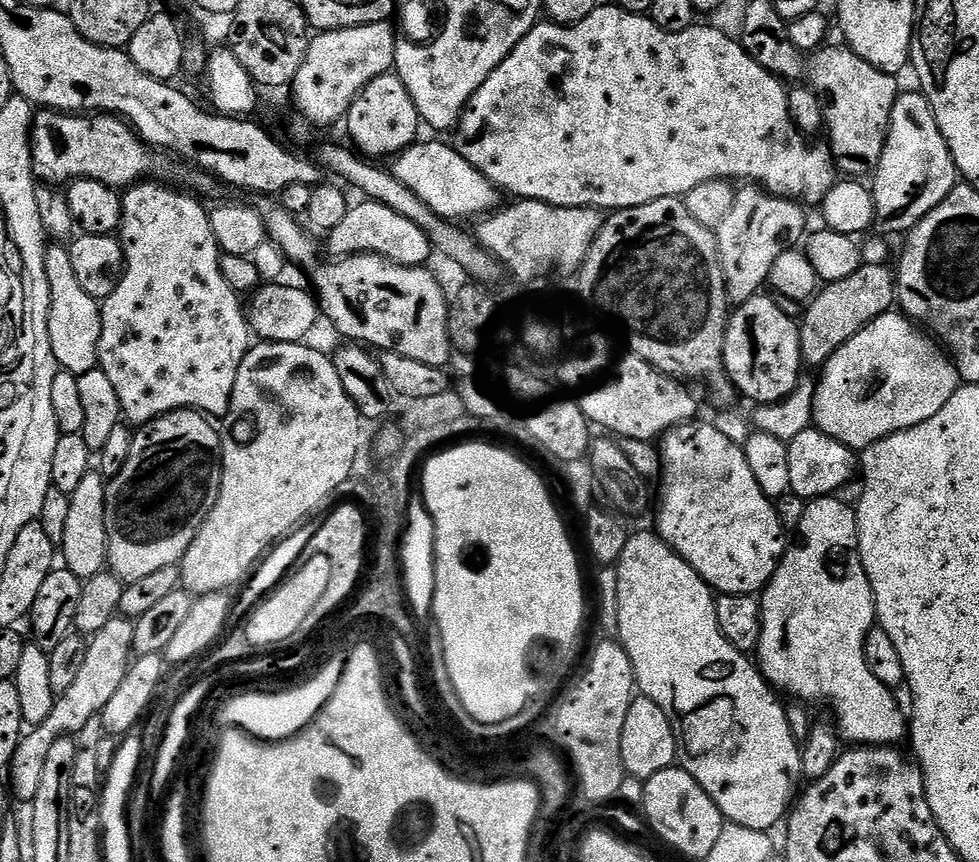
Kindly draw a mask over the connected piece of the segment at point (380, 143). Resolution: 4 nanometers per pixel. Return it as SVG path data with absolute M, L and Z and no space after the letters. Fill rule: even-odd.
M392 72L374 78L374 82L370 82L359 92L348 111L347 124L347 139L354 145L355 151L368 158L399 156L410 145L417 143L419 136L416 135L422 129L422 121L414 106L414 98L410 98L410 90L406 90L400 77Z

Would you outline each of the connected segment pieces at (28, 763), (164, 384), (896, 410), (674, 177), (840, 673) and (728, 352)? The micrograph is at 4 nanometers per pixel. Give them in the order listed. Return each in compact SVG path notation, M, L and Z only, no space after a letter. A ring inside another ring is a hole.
M117 614L113 620L106 622L98 634L88 640L86 659L70 690L56 697L54 710L50 710L50 718L46 722L35 725L20 737L18 750L14 750L12 765L6 769L6 780L10 792L17 800L31 802L36 799L42 783L42 773L46 767L46 757L54 742L75 737L90 722L90 718L100 715L100 711L110 702L110 698L122 686L122 678L126 678L128 669L134 659L134 623L127 616Z
M141 182L132 185L123 193L123 218L120 219L118 239L124 251L124 274L120 277L118 286L100 304L102 318L102 338L100 339L100 362L98 367L110 378L114 390L118 390L118 402L123 419L135 426L149 424L167 412L177 412L180 408L190 408L194 412L203 412L209 418L222 418L228 413L228 407L234 394L234 378L238 378L238 366L242 366L242 358L247 354L250 341L250 329L245 305L234 290L230 290L226 278L222 278L222 255L218 242L214 238L212 217L209 209L203 208L192 196L179 192L176 188L167 188L156 182Z
M896 310L883 312L874 318L850 342L846 342L823 364L821 376L815 381L812 424L822 434L837 439L853 450L869 448L874 442L895 432L918 426L926 418L934 418L954 395L961 378L949 353L931 335L925 334L907 316Z
M597 6L577 24L538 22L496 67L494 74L490 74L490 78L478 86L454 129L454 147L462 154L462 158L466 158L466 162L470 162L470 166L478 169L501 193L509 192L512 198L541 200L563 208L637 208L658 198L683 198L690 190L694 190L694 186L702 186L702 182L711 180L755 182L772 196L785 196L788 200L819 206L838 179L834 157L823 143L808 145L802 137L796 136L800 134L788 118L789 89L785 81L754 62L739 39L732 37L731 40L726 33L716 28L700 27L693 26L681 32L663 32L647 15L615 6Z
M835 495L809 500L798 525L800 541L789 547L776 567L776 573L762 589L760 621L762 634L754 653L765 680L777 693L789 692L793 701L817 700L829 704L836 715L835 727L841 741L852 746L896 746L906 736L906 716L896 705L893 689L887 688L866 666L866 634L877 623L876 603L860 561L856 537L856 514Z
M757 294L731 313L728 329L724 335L724 371L727 372L733 389L757 405L778 403L785 400L797 389L802 379L800 355L800 330L797 321L782 314L771 295Z

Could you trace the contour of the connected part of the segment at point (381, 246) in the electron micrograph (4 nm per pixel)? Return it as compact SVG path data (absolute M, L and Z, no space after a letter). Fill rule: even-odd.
M364 198L359 202L361 204L353 203L342 223L327 233L329 257L381 256L398 266L411 268L422 268L429 263L427 260L434 256L432 243L418 225L410 222L410 218L402 218L398 210L390 210L390 206L377 200Z

